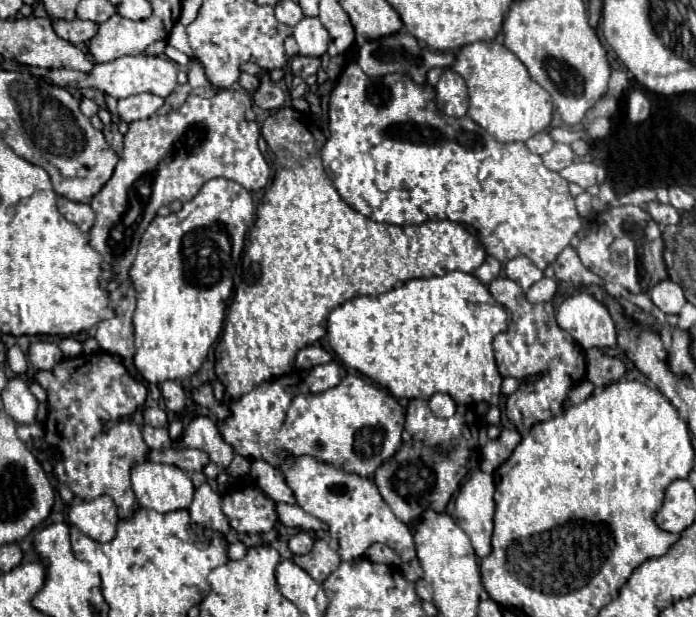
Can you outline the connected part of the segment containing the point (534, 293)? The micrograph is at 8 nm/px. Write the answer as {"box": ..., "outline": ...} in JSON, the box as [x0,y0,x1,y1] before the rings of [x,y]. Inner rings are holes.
{"box":[526,277,558,303],"outline":[[[544,277],[542,281],[534,283],[534,285],[526,291],[526,299],[528,299],[530,303],[550,303],[550,301],[554,299],[556,291],[558,291],[556,281]]]}

